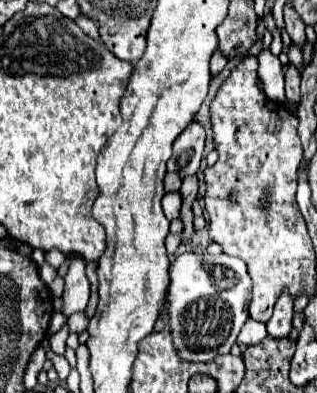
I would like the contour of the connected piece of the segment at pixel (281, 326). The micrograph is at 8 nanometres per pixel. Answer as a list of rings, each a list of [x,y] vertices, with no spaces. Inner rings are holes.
[[[287,292],[281,294],[281,298],[275,304],[275,312],[271,316],[271,320],[265,324],[269,336],[273,338],[287,338],[293,330],[291,326],[291,318],[293,318],[293,300]]]

